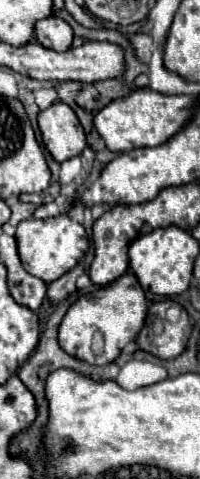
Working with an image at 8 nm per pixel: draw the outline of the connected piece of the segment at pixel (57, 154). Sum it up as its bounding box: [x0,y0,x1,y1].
[38,103,86,163]

